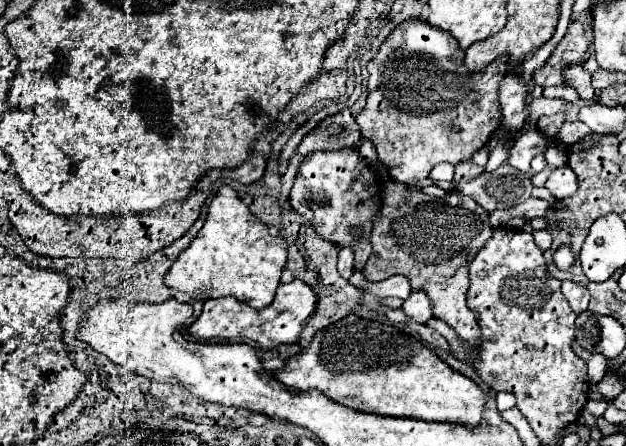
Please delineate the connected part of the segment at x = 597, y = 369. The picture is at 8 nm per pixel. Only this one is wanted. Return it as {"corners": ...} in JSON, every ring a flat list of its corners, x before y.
{"corners":[[574,346,574,350,588,364,588,374,590,374,590,378,594,378,594,384,596,384,606,374,606,362,608,360,604,356,600,356,600,354,590,354,580,346]]}

